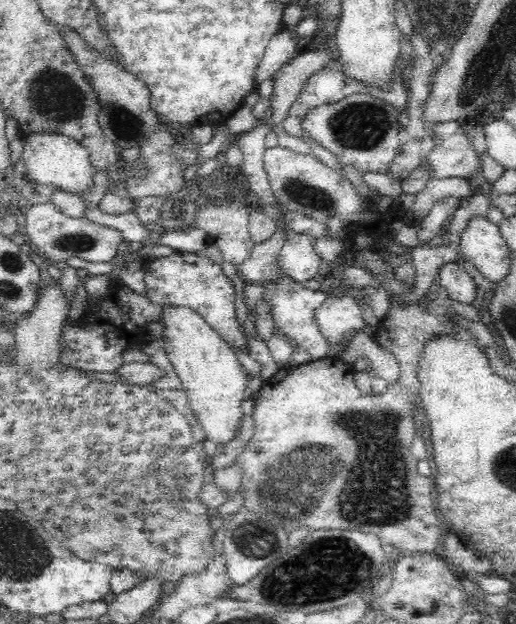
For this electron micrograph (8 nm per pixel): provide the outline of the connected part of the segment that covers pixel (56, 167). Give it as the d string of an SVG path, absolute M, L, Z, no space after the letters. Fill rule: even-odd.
M43 132L20 138L23 144L22 158L27 167L26 177L39 184L60 188L81 197L93 184L95 174L89 160L89 151L80 142L57 132Z

